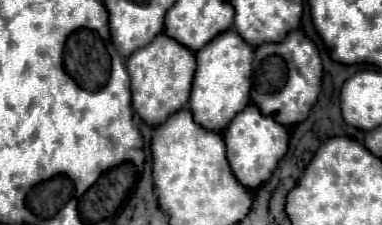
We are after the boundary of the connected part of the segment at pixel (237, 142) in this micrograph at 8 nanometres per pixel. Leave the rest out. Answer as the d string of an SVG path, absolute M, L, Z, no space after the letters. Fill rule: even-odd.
M253 103L233 117L233 121L223 131L223 137L225 137L227 159L231 163L231 169L237 181L247 189L257 189L261 183L265 183L271 177L273 169L277 167L279 159L287 153L287 145L289 145L287 127L279 125L273 117L259 113L259 107Z

